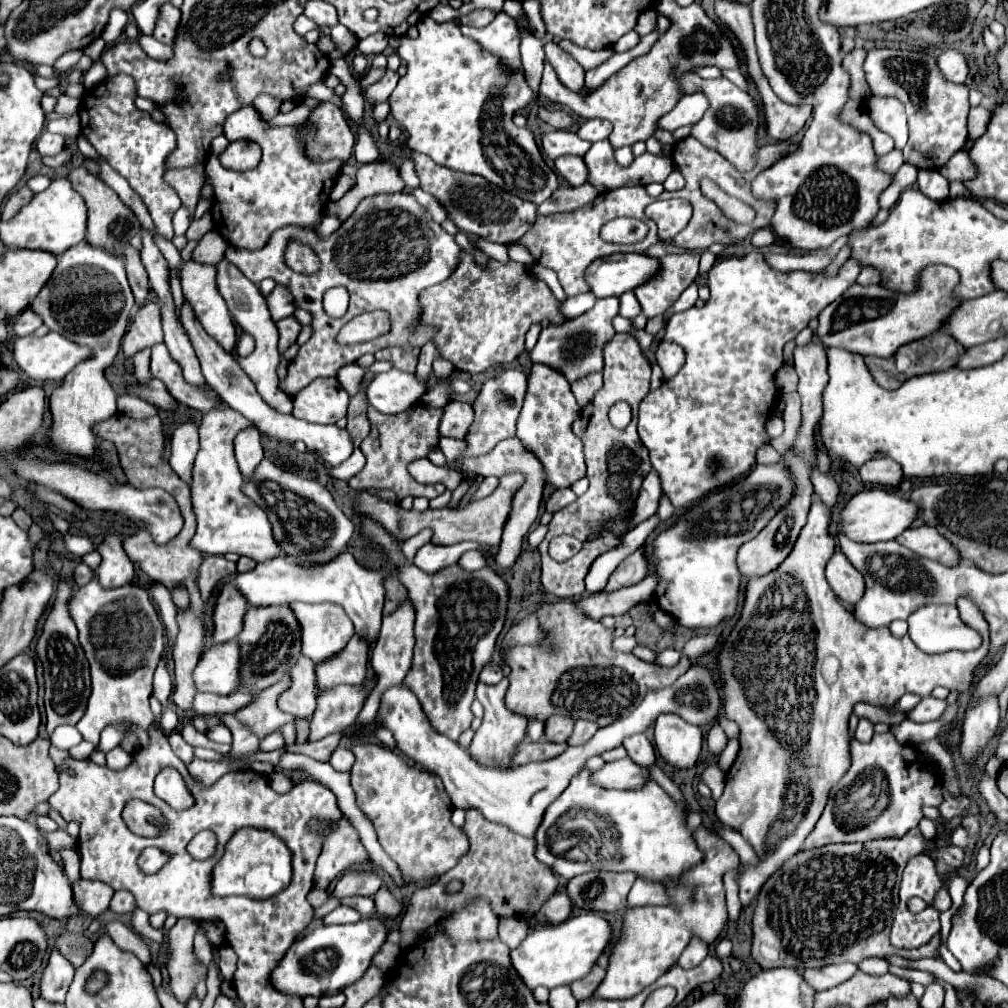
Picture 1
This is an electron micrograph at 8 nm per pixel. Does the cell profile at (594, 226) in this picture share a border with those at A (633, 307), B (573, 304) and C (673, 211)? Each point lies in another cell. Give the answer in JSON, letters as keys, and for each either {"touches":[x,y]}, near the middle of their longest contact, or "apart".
{"A":"apart","B":{"touches":[578,293]},"C":{"touches":[650,219]}}

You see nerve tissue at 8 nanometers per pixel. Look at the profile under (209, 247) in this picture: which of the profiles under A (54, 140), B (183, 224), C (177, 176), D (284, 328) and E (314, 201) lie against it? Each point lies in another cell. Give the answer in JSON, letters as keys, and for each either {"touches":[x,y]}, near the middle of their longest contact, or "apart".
{"A":"apart","B":"apart","C":"apart","D":"apart","E":{"touches":[220,236]}}

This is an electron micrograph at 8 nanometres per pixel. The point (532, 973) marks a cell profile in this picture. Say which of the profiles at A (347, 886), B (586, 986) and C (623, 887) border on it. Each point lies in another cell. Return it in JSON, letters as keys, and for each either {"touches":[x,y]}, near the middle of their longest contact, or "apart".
{"A":"apart","B":{"touches":[581,977]},"C":{"touches":[593,911]}}

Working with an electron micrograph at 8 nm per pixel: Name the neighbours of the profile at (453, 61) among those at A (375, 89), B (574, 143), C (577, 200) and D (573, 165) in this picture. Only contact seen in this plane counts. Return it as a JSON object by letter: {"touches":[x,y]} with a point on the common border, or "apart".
{"A":{"touches":[393,89]},"B":{"touches":[540,147]},"C":{"touches":[549,196]},"D":{"touches":[557,176]}}

